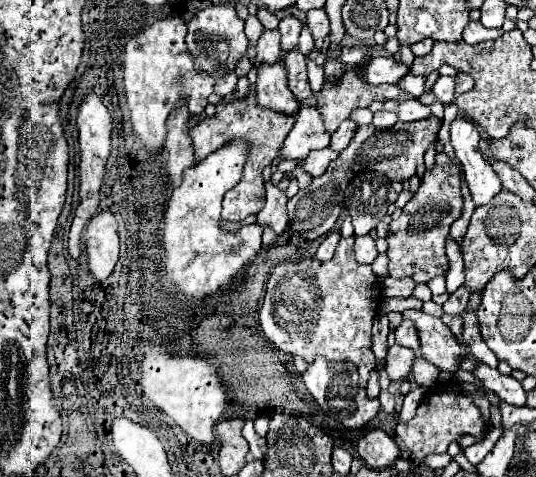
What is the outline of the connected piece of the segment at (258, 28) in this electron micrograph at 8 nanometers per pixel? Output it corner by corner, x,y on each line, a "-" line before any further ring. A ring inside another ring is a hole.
253,17
253,25
245,25
245,33
247,33
247,39
251,41
251,47
249,47
249,57
251,61
255,59
255,43
259,39
259,35
263,33
263,25
257,17

